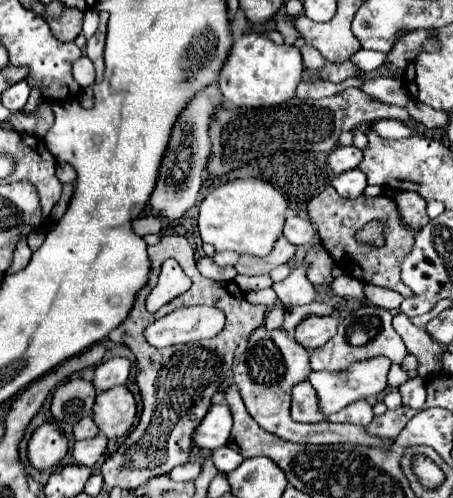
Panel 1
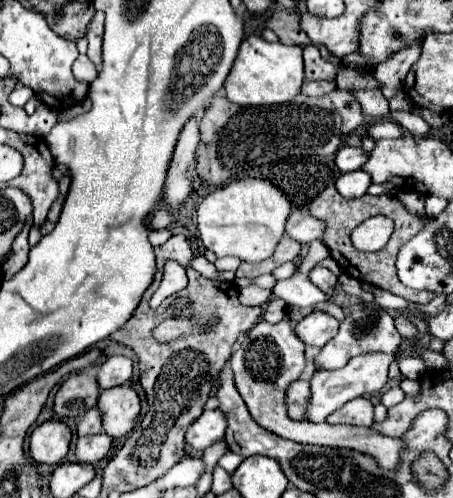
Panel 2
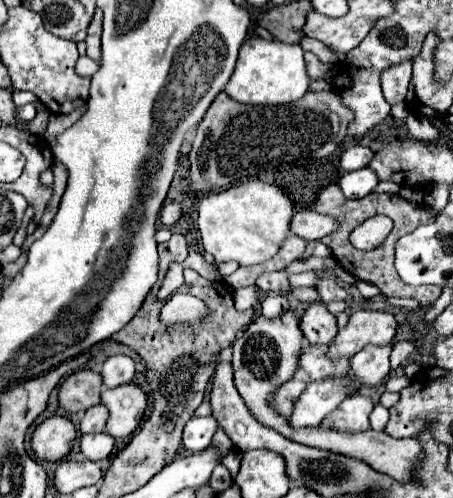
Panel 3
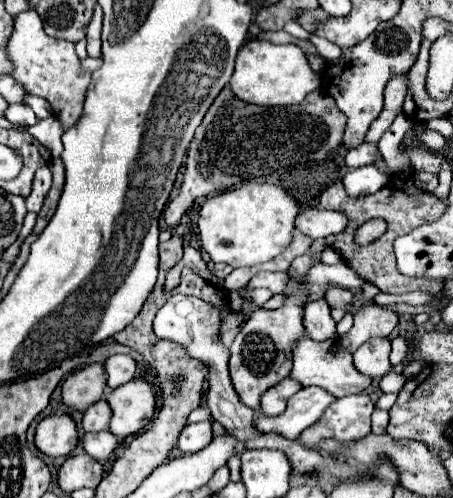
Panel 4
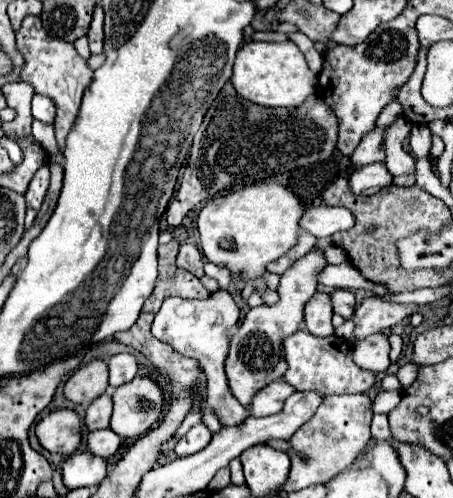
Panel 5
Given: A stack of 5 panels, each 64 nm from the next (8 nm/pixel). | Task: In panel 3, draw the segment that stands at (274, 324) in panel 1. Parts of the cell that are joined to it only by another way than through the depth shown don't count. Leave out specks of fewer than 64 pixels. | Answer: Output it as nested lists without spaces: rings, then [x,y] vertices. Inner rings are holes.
[[[276,296],[276,298],[262,298],[262,314],[264,316],[268,316],[268,318],[274,318],[274,316],[278,316],[278,314],[282,314],[284,310],[286,310],[286,306],[290,306],[288,304],[288,300],[286,300],[286,296]]]

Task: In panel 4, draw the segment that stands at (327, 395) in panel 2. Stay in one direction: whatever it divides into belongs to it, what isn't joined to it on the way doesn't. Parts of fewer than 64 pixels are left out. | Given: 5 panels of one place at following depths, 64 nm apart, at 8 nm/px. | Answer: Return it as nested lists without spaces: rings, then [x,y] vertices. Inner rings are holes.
[[[388,338],[368,340],[354,352],[354,366],[372,378],[376,378],[376,376],[382,378],[392,366],[388,360],[388,354],[390,354]],[[318,386],[302,388],[300,392],[296,392],[296,396],[288,400],[288,406],[280,416],[260,416],[256,420],[256,428],[260,428],[260,432],[264,434],[274,432],[288,440],[294,440],[304,428],[316,422],[324,408],[332,402],[334,396]]]

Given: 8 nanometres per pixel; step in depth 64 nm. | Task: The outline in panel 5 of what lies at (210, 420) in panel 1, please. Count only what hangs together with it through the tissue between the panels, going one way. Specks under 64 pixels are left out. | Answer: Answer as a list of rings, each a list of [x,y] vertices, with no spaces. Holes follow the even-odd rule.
[[[196,424],[188,430],[188,434],[176,444],[174,448],[174,454],[176,456],[190,456],[190,454],[196,454],[200,452],[204,446],[208,446],[212,438],[212,432],[206,428],[206,424]]]

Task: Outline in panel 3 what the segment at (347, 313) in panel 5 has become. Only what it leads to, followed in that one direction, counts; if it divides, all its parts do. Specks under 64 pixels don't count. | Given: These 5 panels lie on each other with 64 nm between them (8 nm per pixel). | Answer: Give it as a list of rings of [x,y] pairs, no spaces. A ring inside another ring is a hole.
[[[326,274],[318,280],[318,292],[322,296],[322,302],[338,302],[338,300],[346,300],[348,292],[346,288],[342,288],[340,284],[336,284],[336,278]]]

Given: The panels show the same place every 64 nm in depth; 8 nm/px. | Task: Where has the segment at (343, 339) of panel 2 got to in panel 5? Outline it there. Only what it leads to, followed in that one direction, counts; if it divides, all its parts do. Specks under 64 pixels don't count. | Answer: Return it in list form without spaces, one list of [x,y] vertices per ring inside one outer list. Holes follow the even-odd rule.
[[[366,296],[362,300],[362,304],[356,308],[354,312],[354,336],[352,342],[362,340],[374,332],[386,332],[390,330],[394,324],[402,322],[404,318],[412,316],[414,313],[422,312],[430,308],[430,304],[424,306],[416,304],[397,304],[384,300],[380,296]]]

